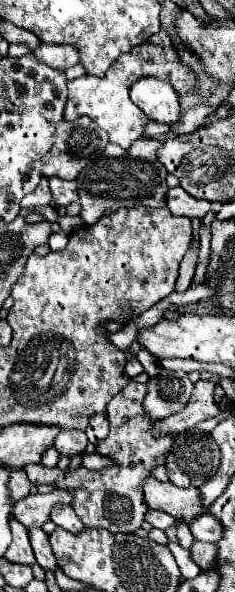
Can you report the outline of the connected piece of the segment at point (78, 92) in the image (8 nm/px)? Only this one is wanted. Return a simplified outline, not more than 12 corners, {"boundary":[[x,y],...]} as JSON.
{"boundary":[[169,34],[121,54],[103,78],[67,82],[63,118],[85,114],[129,148],[149,120],[129,86],[157,76],[195,88]]}

